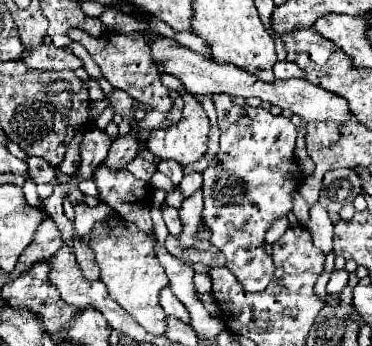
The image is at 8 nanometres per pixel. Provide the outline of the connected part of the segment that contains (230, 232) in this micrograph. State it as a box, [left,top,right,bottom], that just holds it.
[202,95,300,293]

